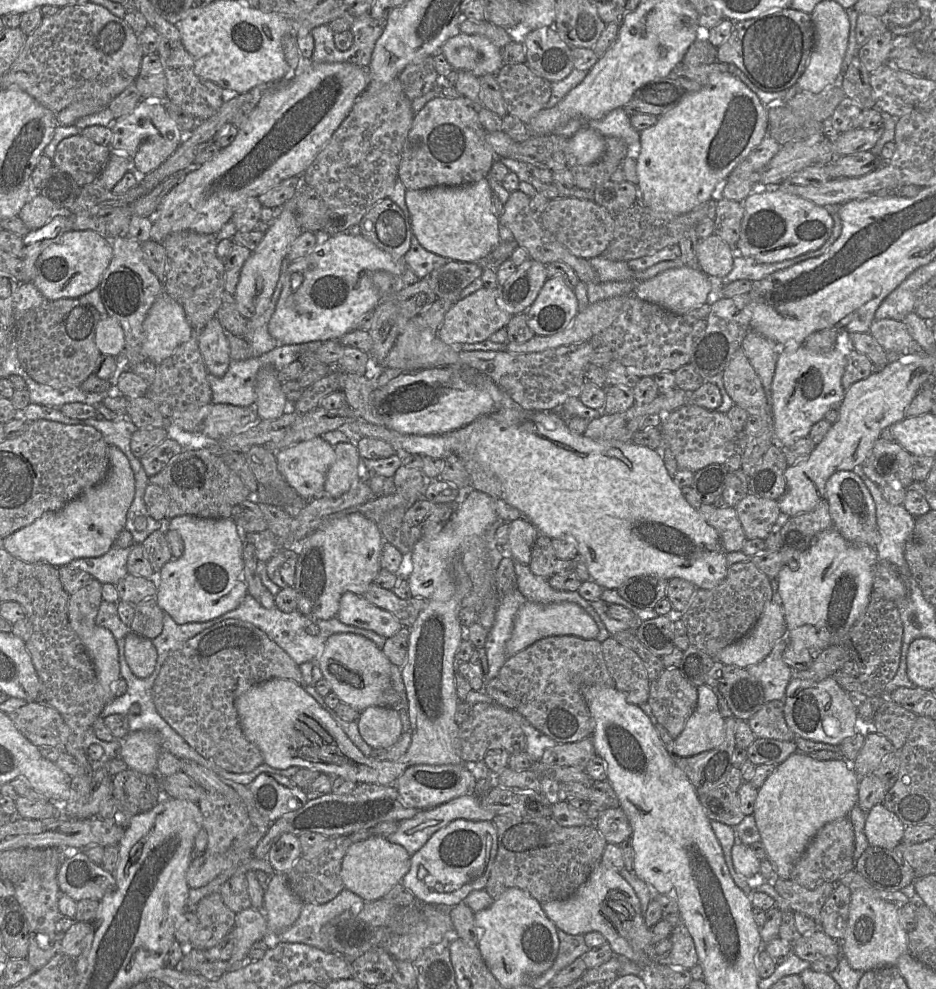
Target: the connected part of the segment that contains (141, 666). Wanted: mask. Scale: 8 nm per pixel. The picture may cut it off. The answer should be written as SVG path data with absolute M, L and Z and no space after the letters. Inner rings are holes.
M133 632L124 640L124 655L130 670L137 678L148 678L157 662L157 650L152 641Z

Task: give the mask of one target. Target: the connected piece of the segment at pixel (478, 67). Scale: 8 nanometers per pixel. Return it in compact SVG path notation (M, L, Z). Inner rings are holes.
M464 33L450 37L441 47L456 71L469 71L477 77L494 74L502 67L502 49L488 38Z

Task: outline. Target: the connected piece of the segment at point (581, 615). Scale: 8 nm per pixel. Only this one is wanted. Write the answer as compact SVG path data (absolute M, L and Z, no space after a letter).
M525 601L518 609L511 637L506 643L507 658L536 641L549 636L575 636L584 640L596 639L598 627L593 618L579 605L571 602L543 605Z

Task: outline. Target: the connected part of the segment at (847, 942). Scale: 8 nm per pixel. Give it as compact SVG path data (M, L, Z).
M853 890L851 893L848 924L841 944L840 956L846 957L853 969L866 972L876 968L895 966L898 958L904 953L909 953L908 932L901 925L899 909L892 903L876 897L870 890Z

